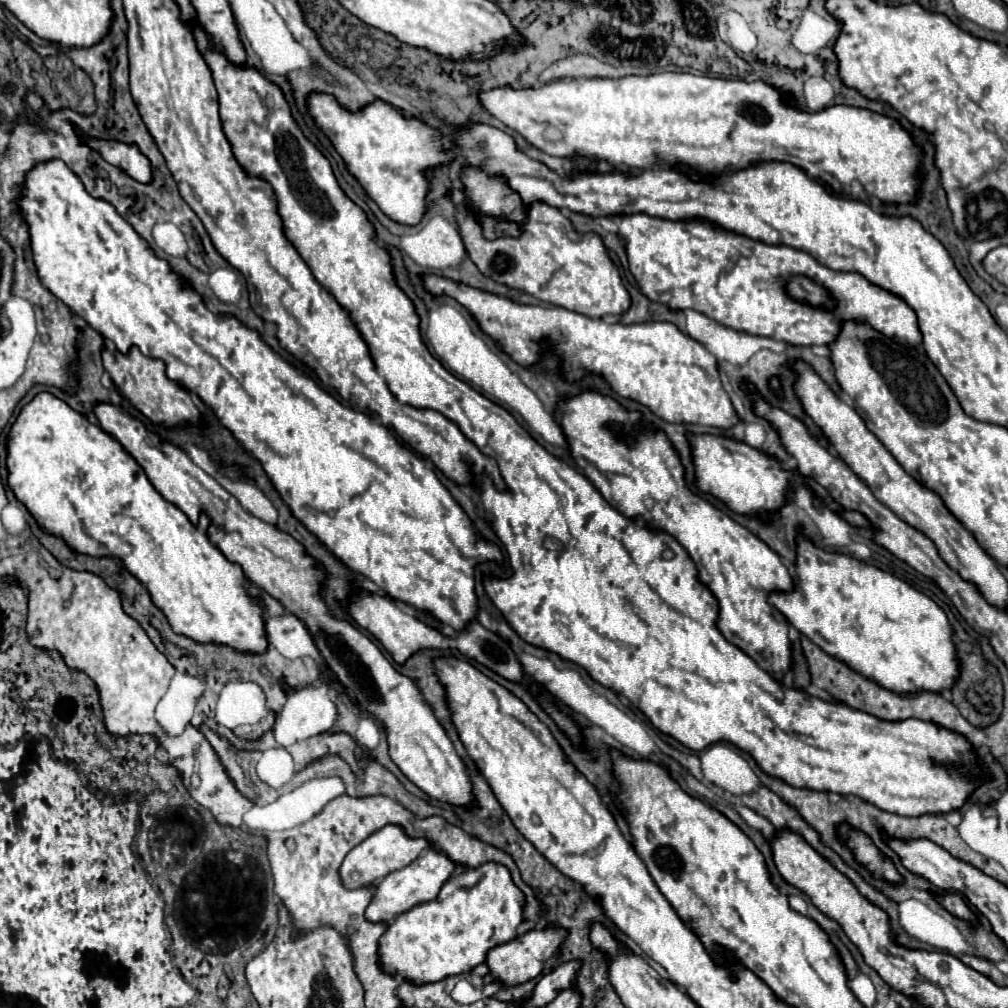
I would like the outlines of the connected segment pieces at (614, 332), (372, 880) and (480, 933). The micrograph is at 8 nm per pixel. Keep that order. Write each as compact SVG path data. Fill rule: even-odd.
M425 276L425 286L433 294L447 294L463 304L479 322L481 330L523 366L531 366L539 360L539 342L547 338L555 352L563 358L567 380L579 380L587 370L601 374L619 396L645 404L667 422L699 424L723 430L731 428L731 424L739 420L731 404L731 396L721 384L717 358L669 322L645 322L631 326L619 322L611 324L609 320L589 318L565 308L547 310L531 304L515 304L507 298L439 276Z
M387 824L375 834L371 834L367 840L363 840L359 846L355 846L341 864L341 880L347 888L359 888L367 884L377 884L387 874L411 864L423 850L427 850L431 844L427 838L413 838L407 834L405 828L397 824Z
M487 862L477 868L459 868L453 876L443 884L437 900L421 902L411 910L399 914L383 934L379 942L379 954L383 956L383 968L387 972L401 974L407 980L415 980L415 984L443 980L447 976L457 976L473 970L481 962L485 962L491 948L511 942L517 938L517 926L523 922L525 894L515 886L511 872L497 862Z

